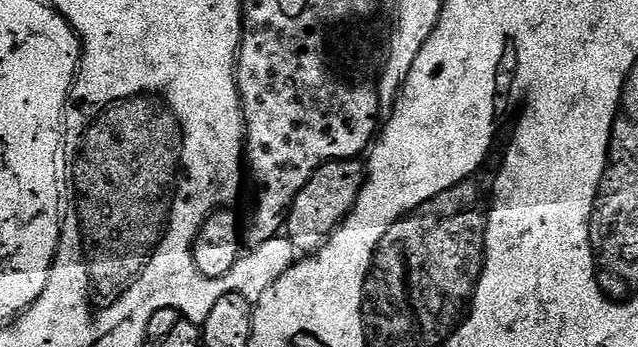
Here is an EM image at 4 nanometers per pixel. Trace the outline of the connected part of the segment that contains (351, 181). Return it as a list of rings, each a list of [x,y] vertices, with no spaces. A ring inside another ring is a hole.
[[[359,159],[330,160],[312,175],[310,182],[302,186],[298,198],[294,198],[286,221],[286,237],[297,253],[315,254],[328,243],[333,232],[352,213],[365,179],[366,168]]]

